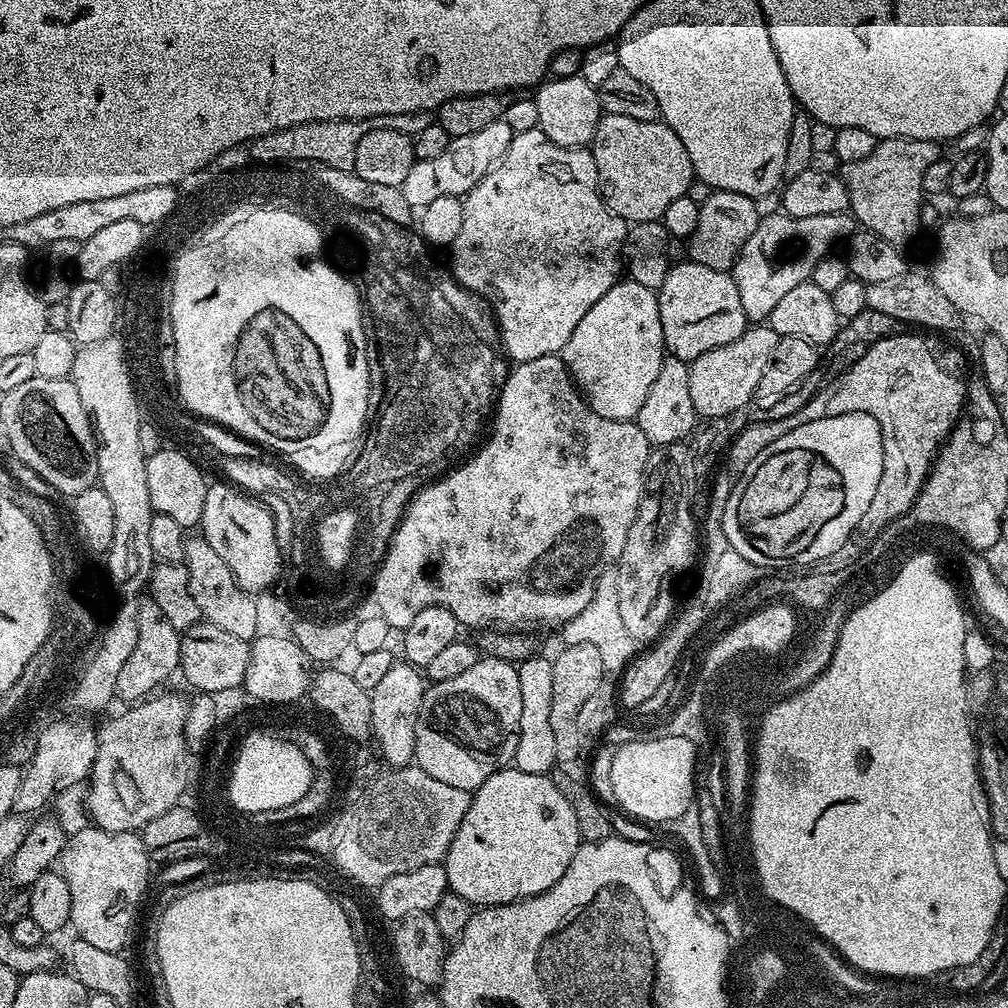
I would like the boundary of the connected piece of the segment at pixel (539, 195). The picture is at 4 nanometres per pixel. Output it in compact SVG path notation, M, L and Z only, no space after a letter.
M540 127L515 133L510 150L463 201L462 230L450 246L450 271L456 283L487 300L509 361L563 353L570 334L586 318L590 306L621 279L622 253L630 231L629 221L613 214L600 197L598 170L591 151L558 146L558 142L546 138Z

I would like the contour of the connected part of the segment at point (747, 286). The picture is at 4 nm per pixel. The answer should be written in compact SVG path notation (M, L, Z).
M780 211L761 219L730 269L749 321L767 321L770 310L778 306L778 301L789 290L794 290L794 286L809 283L814 266L835 249L832 247L839 240L847 241L853 232L854 220L848 212L818 214L818 218L794 218Z

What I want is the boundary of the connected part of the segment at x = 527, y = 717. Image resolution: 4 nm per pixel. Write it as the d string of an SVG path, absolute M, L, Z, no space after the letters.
M533 654L516 664L518 683L522 689L522 722L518 730L518 746L514 767L526 774L543 776L551 773L558 761L554 754L554 726L550 726L550 701L554 699L554 670L549 657Z

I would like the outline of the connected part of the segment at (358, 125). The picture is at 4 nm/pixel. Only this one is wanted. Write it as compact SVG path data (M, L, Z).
M411 112L402 115L376 115L368 119L332 119L318 122L300 123L296 127L287 127L268 135L266 142L260 142L258 154L268 157L273 164L290 163L294 161L318 161L338 170L352 171L354 155L358 142L364 134L372 129L398 130L407 136L415 137L434 122L429 112Z

